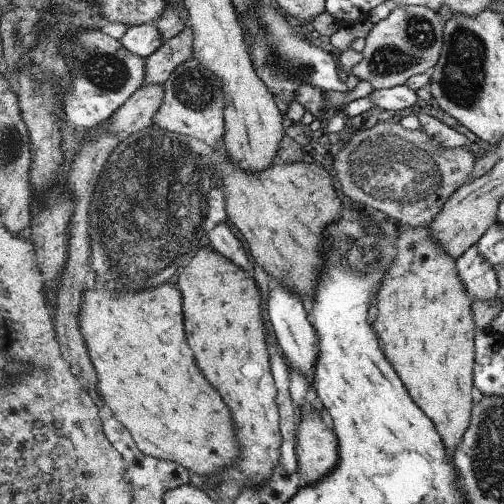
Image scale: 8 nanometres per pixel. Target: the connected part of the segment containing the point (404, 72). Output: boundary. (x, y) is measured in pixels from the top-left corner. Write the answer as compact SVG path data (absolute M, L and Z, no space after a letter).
M406 5L400 8L391 7L387 18L374 23L368 36L365 38L366 45L361 55L362 62L359 62L351 70L350 74L356 75L359 80L371 82L375 89L389 89L398 84L404 84L415 75L421 75L431 71L441 55L443 45L443 22L439 14L424 5Z

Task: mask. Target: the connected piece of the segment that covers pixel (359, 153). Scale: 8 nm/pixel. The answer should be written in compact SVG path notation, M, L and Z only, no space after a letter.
M380 122L370 129L348 135L345 146L334 153L334 172L338 176L342 192L353 202L382 210L404 226L430 225L446 201L471 178L477 158L467 147L452 150L440 148L424 131L406 129L400 123Z

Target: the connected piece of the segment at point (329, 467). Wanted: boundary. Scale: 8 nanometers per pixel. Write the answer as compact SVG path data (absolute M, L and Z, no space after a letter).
M312 408L310 411L298 409L297 422L297 461L300 464L300 470L306 474L307 484L314 484L322 477L327 477L337 465L338 462L338 441L333 433L329 418L322 418L320 408Z

